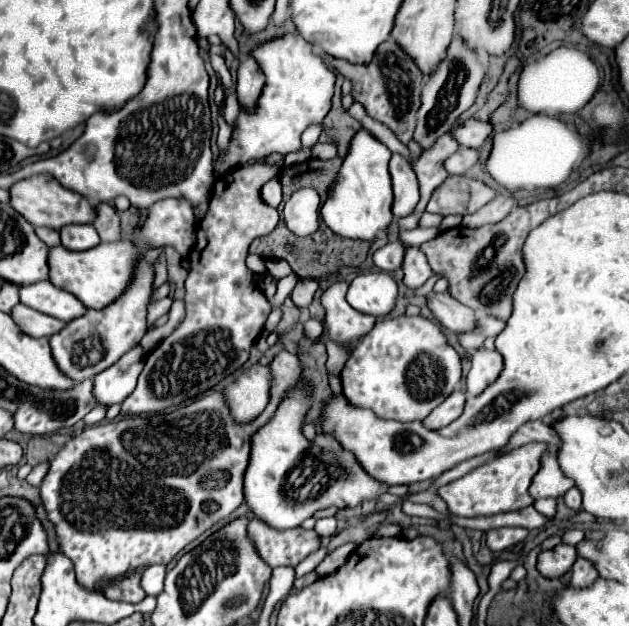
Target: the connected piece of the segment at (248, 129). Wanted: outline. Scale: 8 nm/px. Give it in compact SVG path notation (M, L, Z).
M286 33L282 37L270 39L252 49L250 55L258 59L258 65L266 77L266 87L254 115L246 115L244 109L240 111L228 151L214 165L214 171L218 175L242 167L250 161L264 159L270 153L284 155L302 149L302 131L310 123L322 123L322 119L330 111L336 73L326 65L322 55L314 53L314 47L308 41L302 41L302 37L298 37L298 33Z

